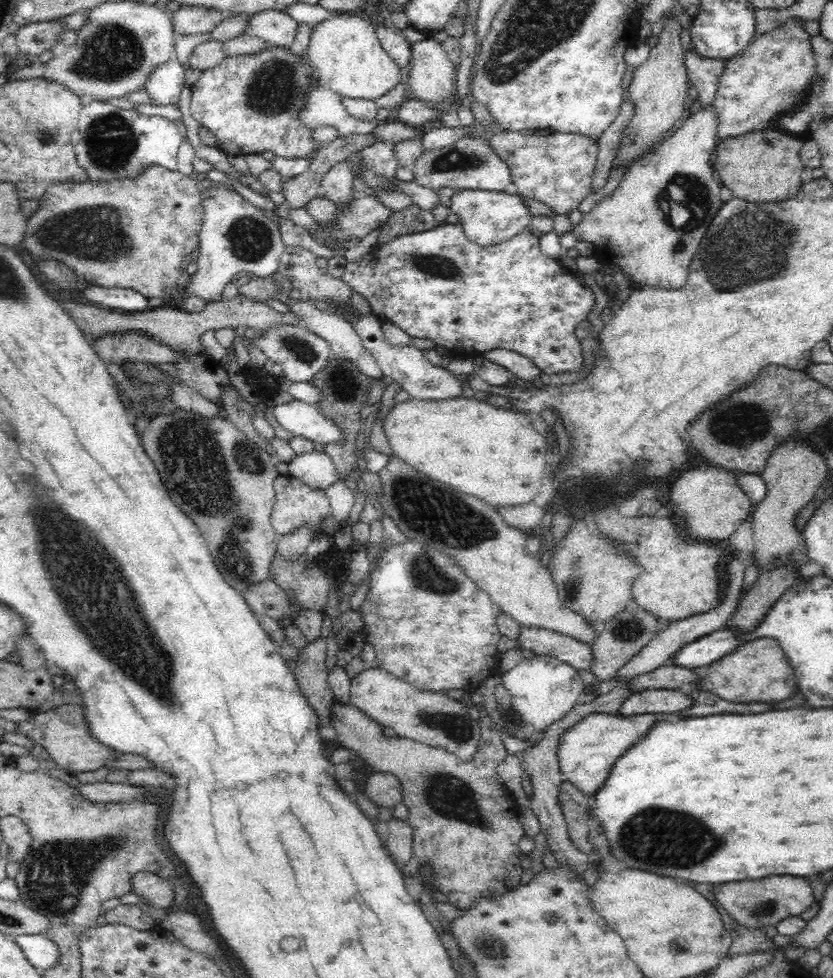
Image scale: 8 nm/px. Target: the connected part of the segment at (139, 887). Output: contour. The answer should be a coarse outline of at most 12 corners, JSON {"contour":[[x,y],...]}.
{"contour":[[149,872],[132,876],[131,893],[149,908],[168,909],[168,879]]}

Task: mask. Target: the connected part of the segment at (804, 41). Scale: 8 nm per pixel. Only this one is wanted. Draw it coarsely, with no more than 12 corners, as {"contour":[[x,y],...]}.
{"contour":[[788,19],[725,60],[720,140],[760,131],[812,86]]}

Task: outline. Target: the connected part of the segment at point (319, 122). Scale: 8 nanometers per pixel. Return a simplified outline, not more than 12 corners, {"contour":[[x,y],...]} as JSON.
{"contour":[[323,86],[313,88],[300,114],[313,132],[330,126],[338,139],[369,135],[379,122],[350,115],[341,94]]}

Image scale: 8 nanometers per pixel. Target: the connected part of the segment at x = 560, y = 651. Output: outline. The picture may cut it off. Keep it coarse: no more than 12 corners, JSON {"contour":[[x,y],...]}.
{"contour":[[520,625],[515,642],[536,655],[589,669],[590,645],[566,634]]}

